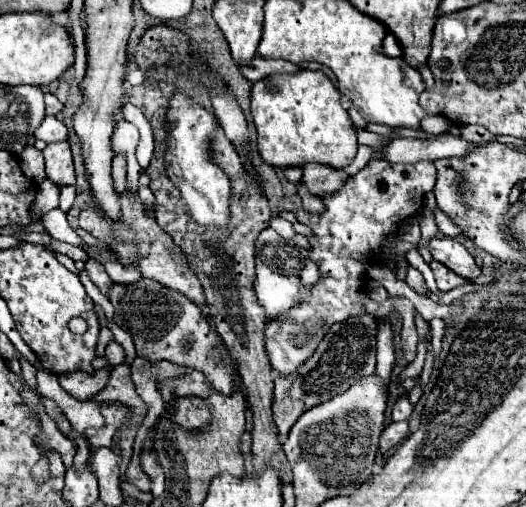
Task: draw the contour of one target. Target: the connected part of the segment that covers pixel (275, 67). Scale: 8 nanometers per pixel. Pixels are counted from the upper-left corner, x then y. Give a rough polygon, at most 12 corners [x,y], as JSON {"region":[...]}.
{"region":[[257,55],[239,65],[245,79],[255,83],[271,73],[297,73],[285,59]]}

